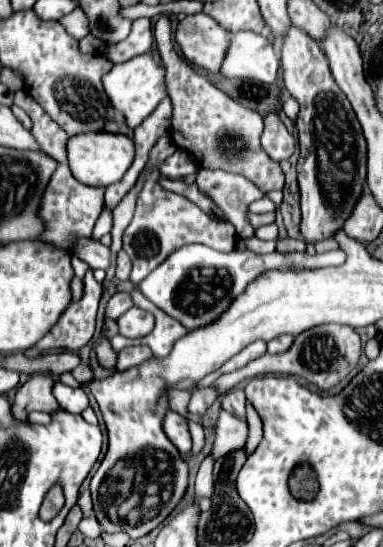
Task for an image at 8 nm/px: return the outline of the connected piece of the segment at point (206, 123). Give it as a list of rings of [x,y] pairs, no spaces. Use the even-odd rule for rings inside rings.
[[[168,16],[158,18],[154,26],[154,36],[158,42],[162,62],[166,66],[166,88],[174,106],[174,116],[172,116],[174,144],[182,150],[188,150],[196,158],[200,168],[242,174],[244,178],[254,182],[260,190],[264,190],[264,194],[270,190],[282,190],[284,172],[280,164],[268,158],[268,154],[260,146],[260,136],[264,130],[262,116],[234,102],[222,90],[212,86],[204,76],[200,76],[184,58],[178,56],[172,44]]]

